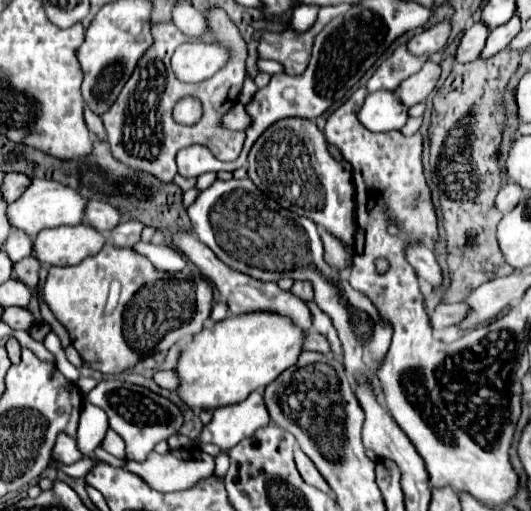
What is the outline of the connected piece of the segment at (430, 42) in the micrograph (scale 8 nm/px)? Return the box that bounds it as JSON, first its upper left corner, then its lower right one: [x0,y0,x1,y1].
[408,18,452,54]

